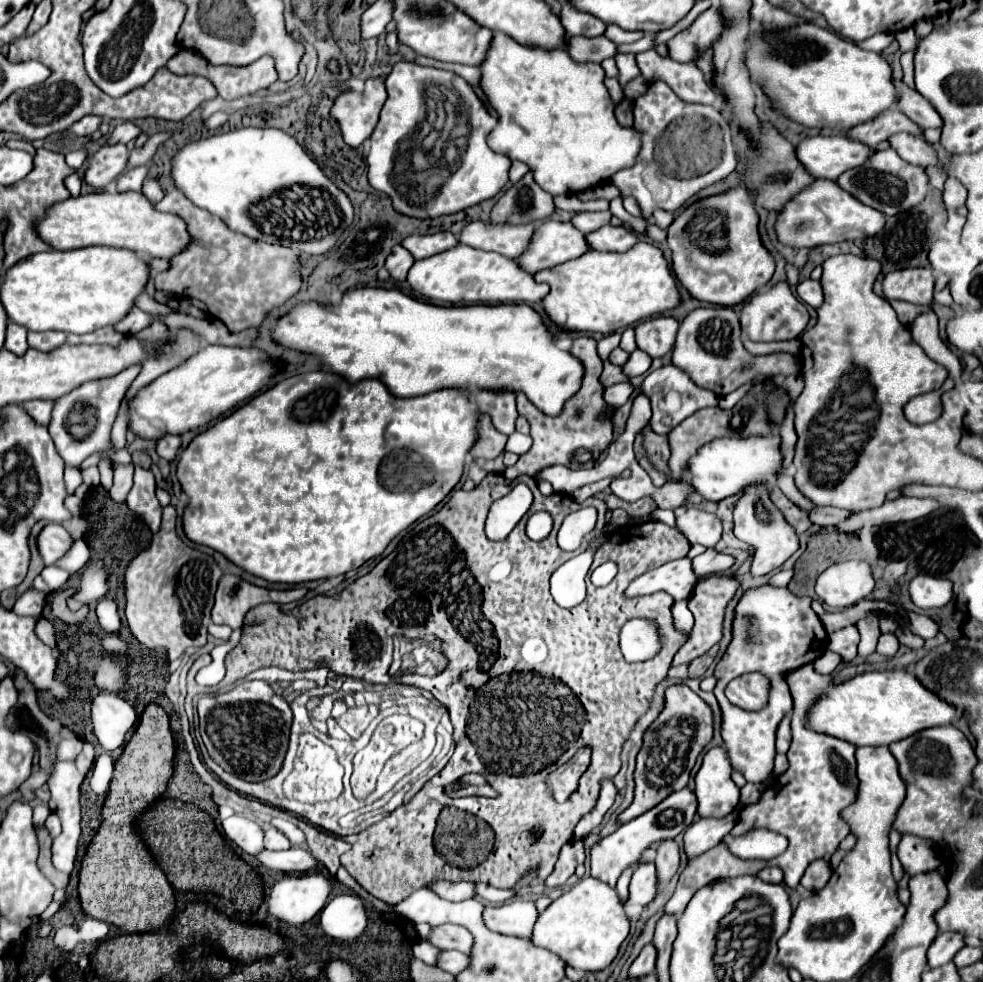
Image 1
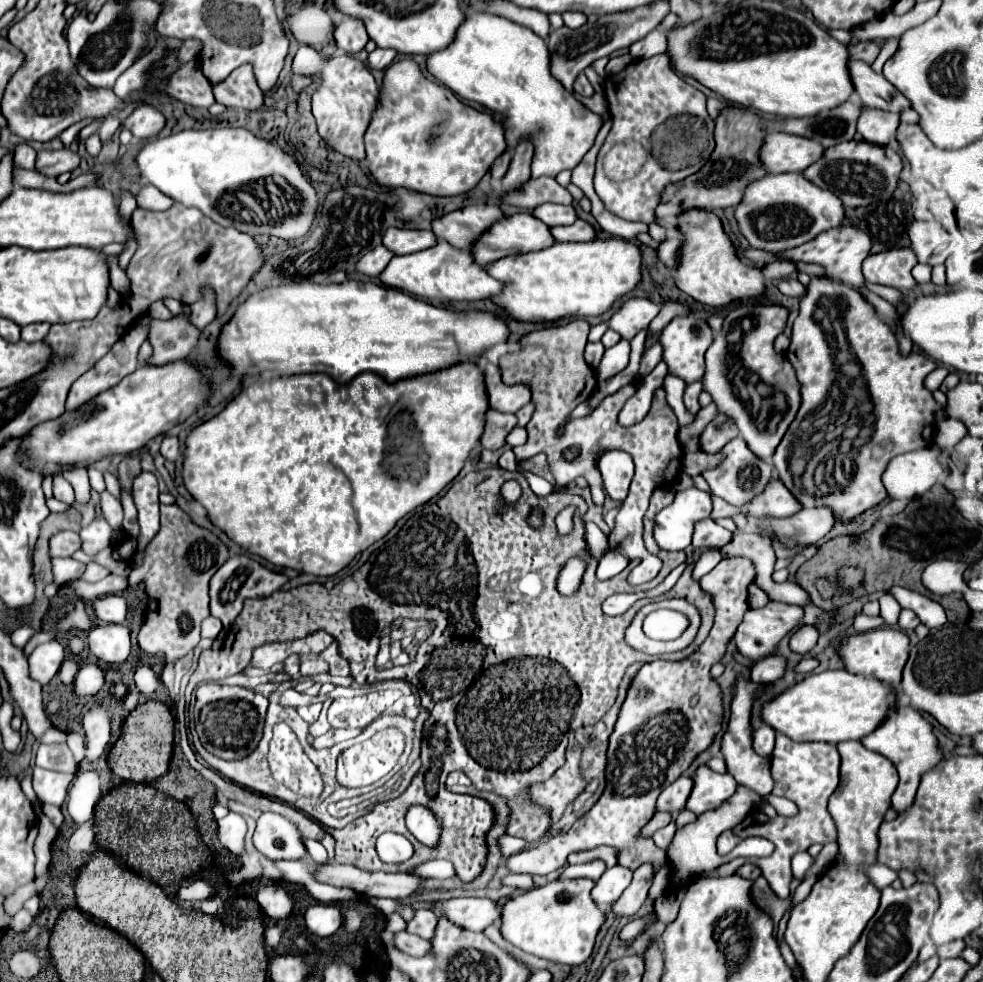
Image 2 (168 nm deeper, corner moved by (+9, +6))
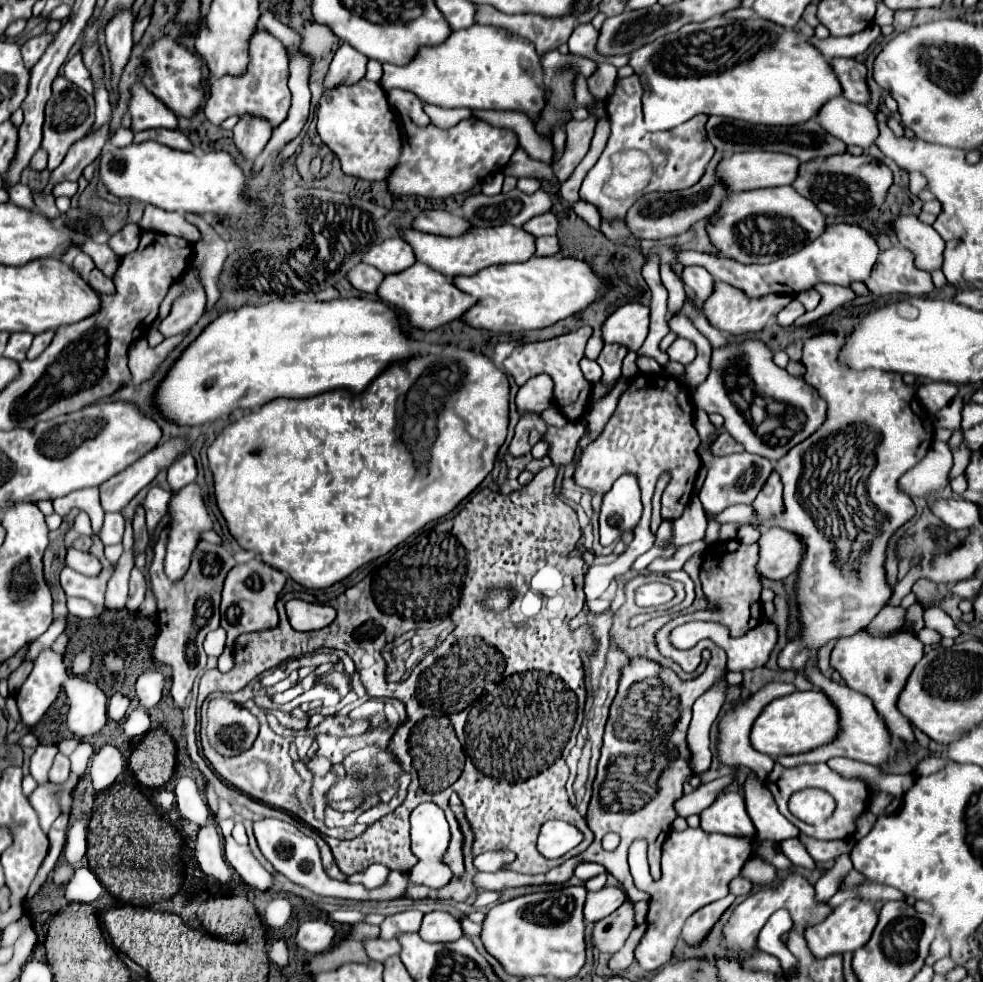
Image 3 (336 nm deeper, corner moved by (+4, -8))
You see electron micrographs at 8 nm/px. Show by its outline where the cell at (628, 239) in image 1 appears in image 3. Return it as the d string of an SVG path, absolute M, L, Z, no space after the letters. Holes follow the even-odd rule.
M557 236L537 238L537 256L557 256L557 254L559 254Z

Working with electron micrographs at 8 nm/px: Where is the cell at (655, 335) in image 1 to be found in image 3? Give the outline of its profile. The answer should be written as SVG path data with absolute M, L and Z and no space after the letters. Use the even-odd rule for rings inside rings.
M631 302L619 306L603 324L603 340L637 352L649 332L649 306Z

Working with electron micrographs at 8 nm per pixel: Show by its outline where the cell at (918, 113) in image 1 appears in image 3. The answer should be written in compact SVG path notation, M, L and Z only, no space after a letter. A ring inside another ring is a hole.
M835 58L835 60L831 60L831 64L841 82L843 96L855 104L867 106L871 100L871 90L867 86L865 64L857 62L857 60L845 60L845 58Z

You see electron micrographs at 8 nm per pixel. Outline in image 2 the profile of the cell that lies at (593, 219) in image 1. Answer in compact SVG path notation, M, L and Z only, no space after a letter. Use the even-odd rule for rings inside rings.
M540 204L534 208L532 216L540 218L546 226L564 226L564 224L572 224L576 220L576 212L572 206L564 206L564 204Z

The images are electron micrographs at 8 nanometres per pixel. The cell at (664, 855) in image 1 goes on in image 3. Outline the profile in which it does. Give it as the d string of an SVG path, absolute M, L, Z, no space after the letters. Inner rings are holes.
M627 900L613 914L609 914L607 918L595 924L593 930L595 948L601 952L615 954L617 950L623 948L633 928L635 928L635 910L633 910L633 902Z

